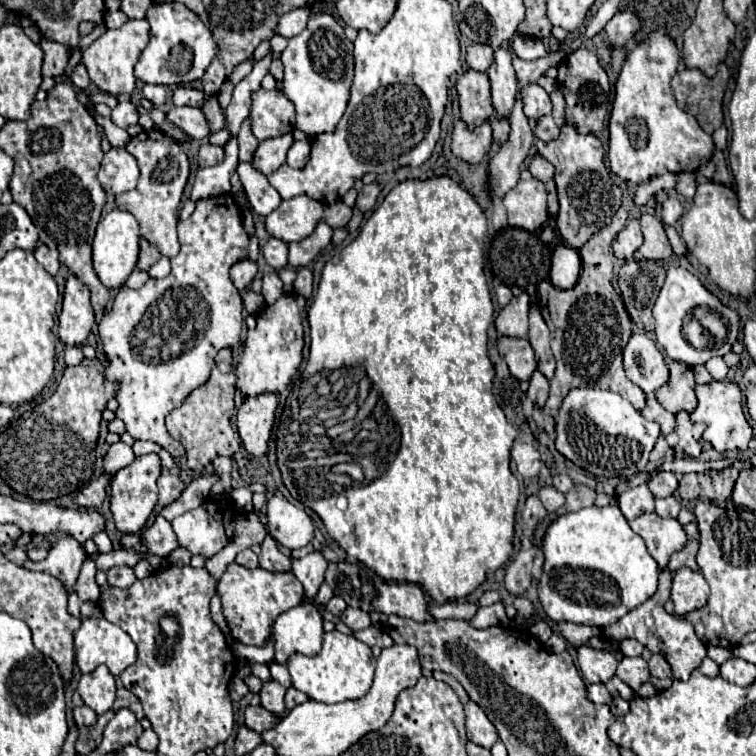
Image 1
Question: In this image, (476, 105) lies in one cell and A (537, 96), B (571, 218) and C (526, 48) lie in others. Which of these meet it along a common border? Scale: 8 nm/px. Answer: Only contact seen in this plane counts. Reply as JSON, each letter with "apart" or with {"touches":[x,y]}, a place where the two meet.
{"A":"apart","B":"apart","C":"apart"}

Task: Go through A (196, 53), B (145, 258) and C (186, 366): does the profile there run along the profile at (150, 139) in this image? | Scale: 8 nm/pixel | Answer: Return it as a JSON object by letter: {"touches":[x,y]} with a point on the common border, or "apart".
{"A":"apart","B":{"touches":[152,243]},"C":{"touches":[178,239]}}

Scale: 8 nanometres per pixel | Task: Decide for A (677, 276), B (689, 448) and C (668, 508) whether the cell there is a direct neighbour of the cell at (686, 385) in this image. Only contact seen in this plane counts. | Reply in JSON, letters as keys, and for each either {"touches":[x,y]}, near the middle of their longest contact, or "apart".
{"A":{"touches":[681,362]},"B":{"touches":[684,411]},"C":"apart"}

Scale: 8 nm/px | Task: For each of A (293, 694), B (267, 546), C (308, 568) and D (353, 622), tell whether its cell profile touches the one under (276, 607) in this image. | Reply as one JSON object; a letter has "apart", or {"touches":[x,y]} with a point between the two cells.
{"A":"apart","B":{"touches":[272,570]},"C":{"touches":[300,583]},"D":"apart"}

